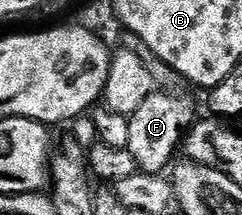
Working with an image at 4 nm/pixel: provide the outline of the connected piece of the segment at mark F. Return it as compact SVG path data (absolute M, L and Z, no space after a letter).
M152 91L150 98L146 98L146 102L142 102L142 106L138 106L138 110L134 110L134 114L128 117L130 142L127 150L134 156L137 169L141 173L167 173L170 165L177 159L176 152L178 156L181 151L186 130L197 119L196 108L186 97L175 96L172 92Z

